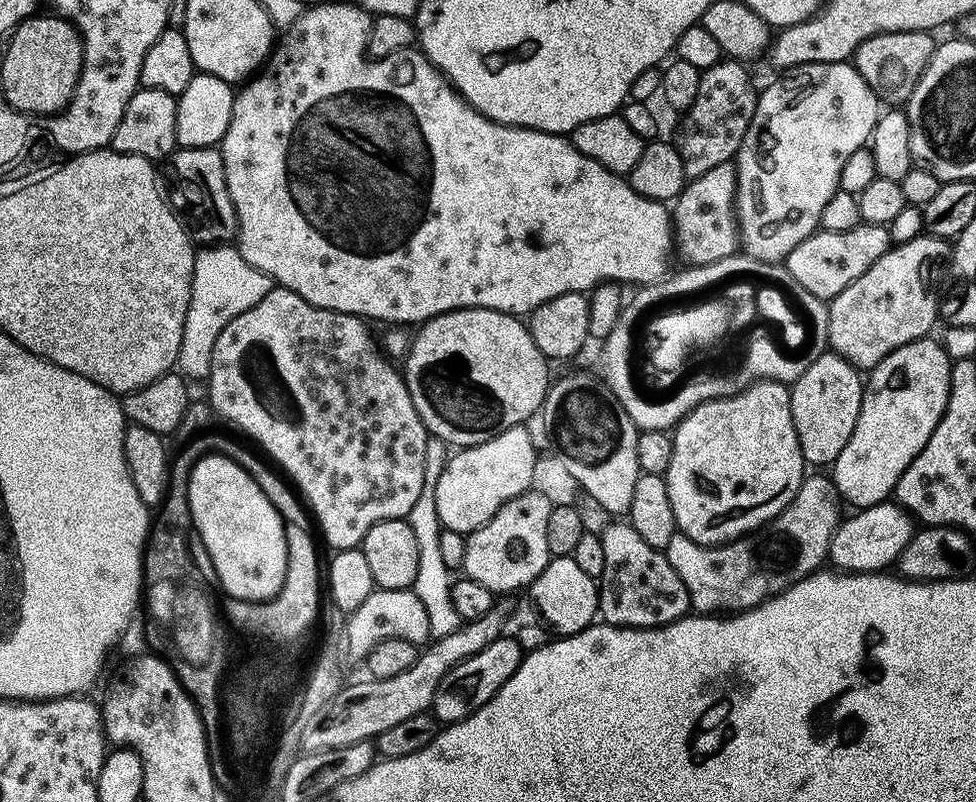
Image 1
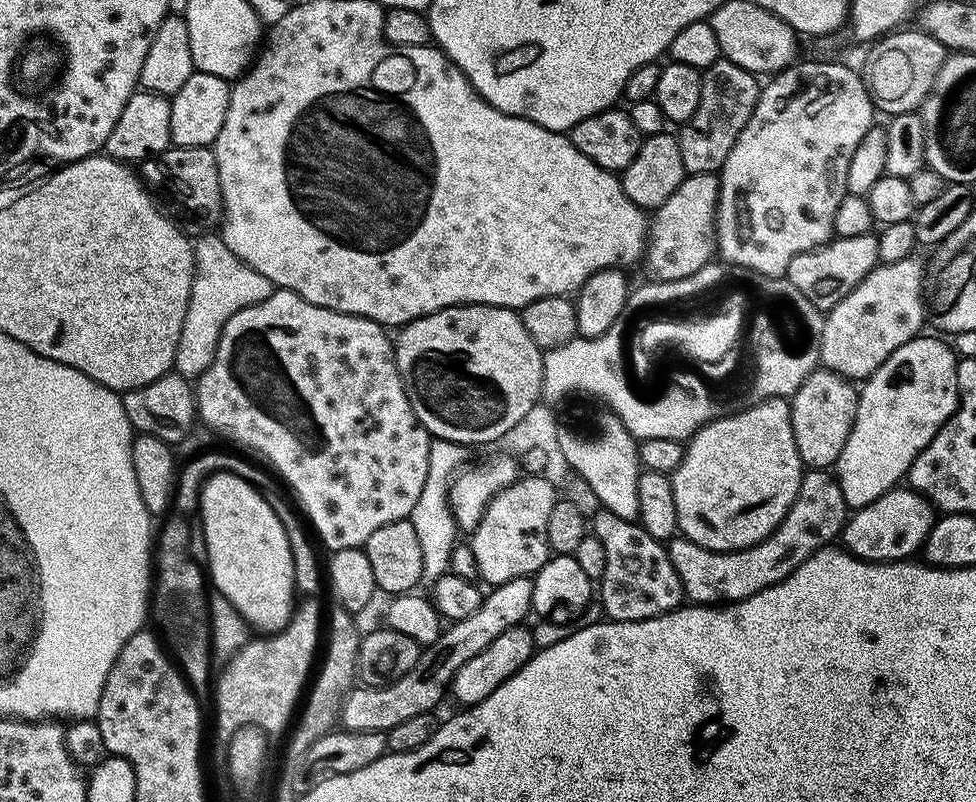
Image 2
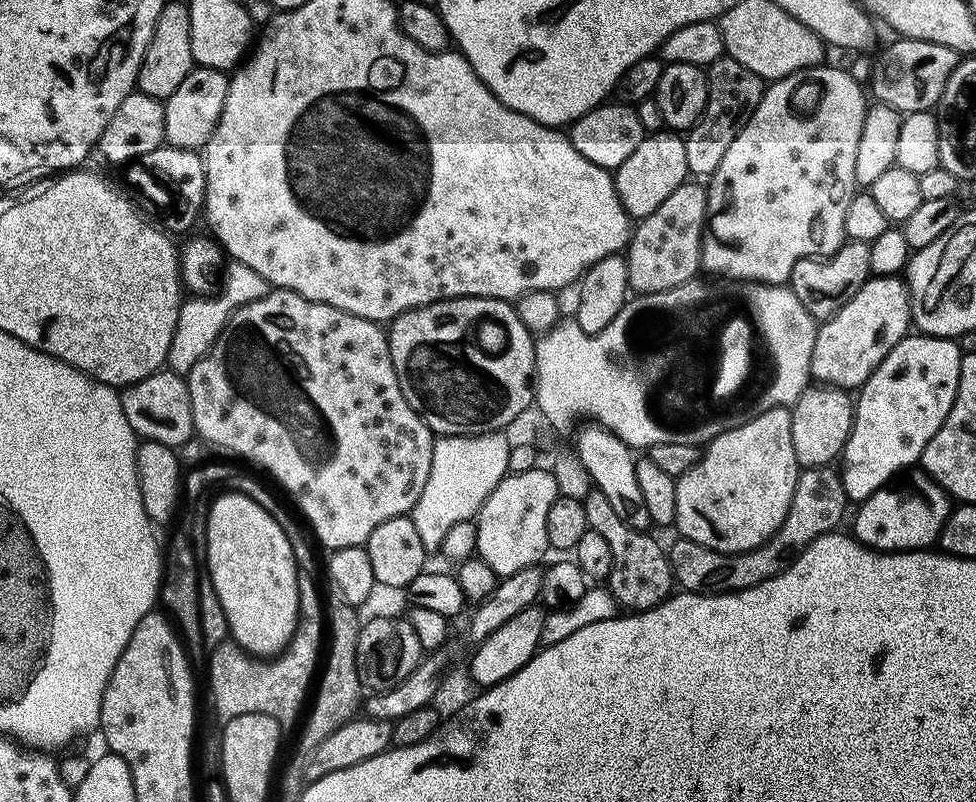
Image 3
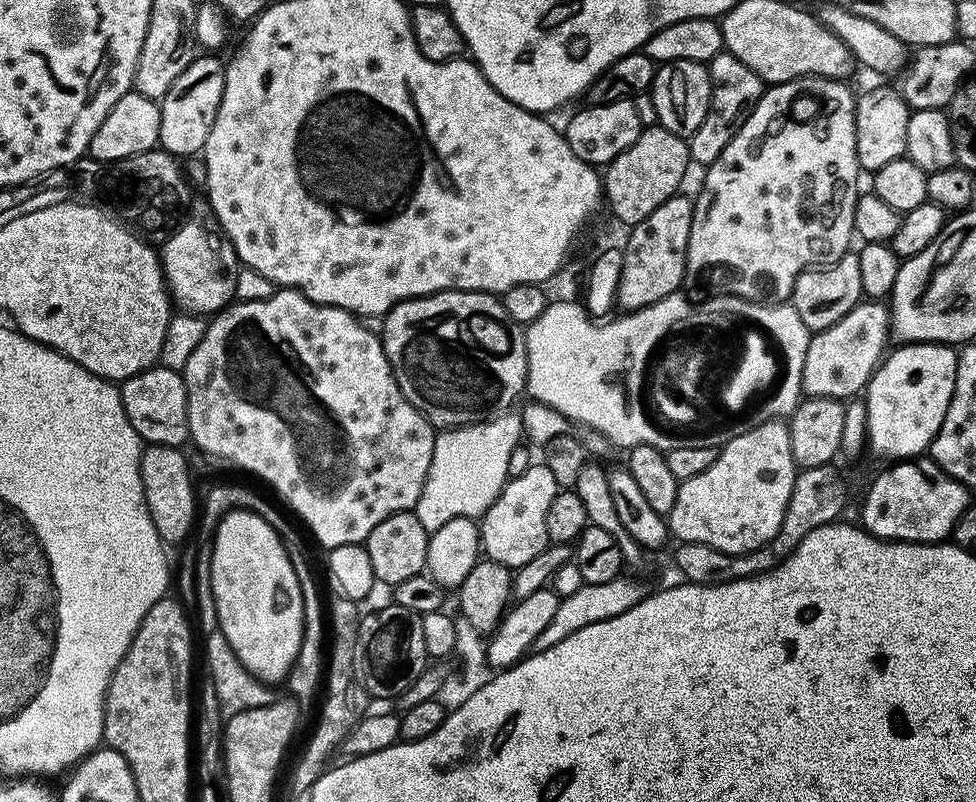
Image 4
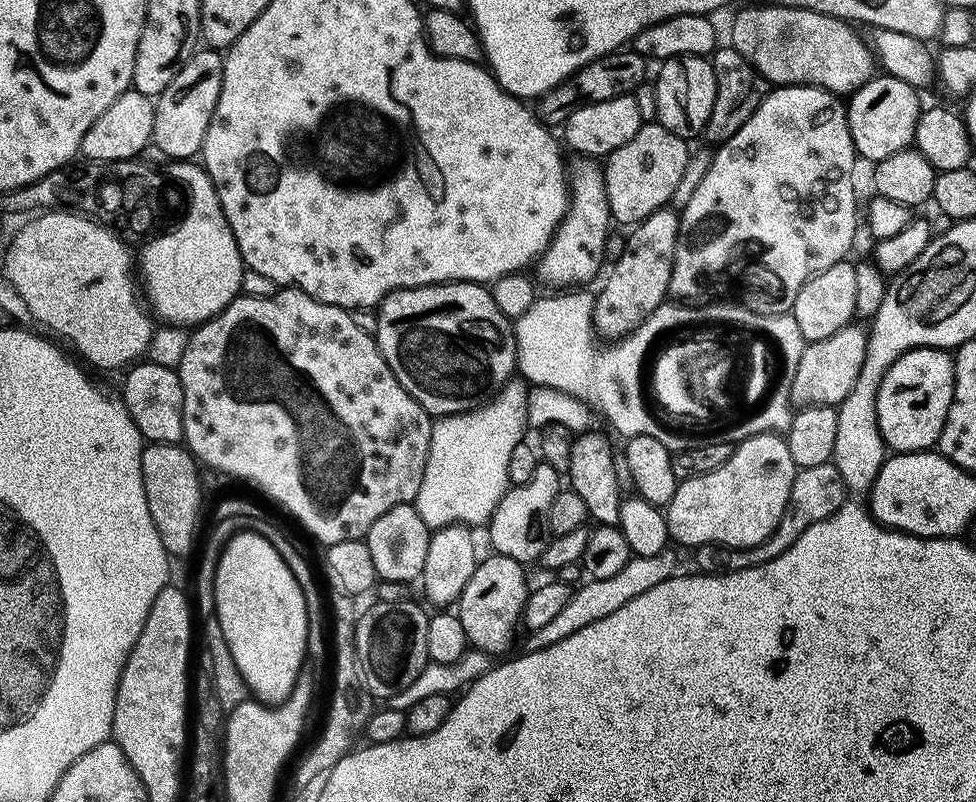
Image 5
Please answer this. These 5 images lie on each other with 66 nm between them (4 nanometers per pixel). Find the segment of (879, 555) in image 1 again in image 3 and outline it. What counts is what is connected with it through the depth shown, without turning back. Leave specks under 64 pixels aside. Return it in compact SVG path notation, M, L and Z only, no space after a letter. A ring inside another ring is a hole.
M923 471L912 474L912 484L893 483L859 501L860 509L852 520L850 532L861 544L875 552L918 552L931 549L939 541L942 526L953 510L953 501Z

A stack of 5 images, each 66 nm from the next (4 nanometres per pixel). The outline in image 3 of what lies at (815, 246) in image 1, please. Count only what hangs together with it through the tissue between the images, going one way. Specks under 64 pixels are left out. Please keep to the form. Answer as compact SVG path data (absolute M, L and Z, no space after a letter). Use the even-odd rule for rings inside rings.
M853 240L845 242L832 256L814 260L803 260L794 266L790 286L794 294L798 294L798 302L810 310L810 314L818 322L833 316L872 276L870 270L870 250L868 245Z

